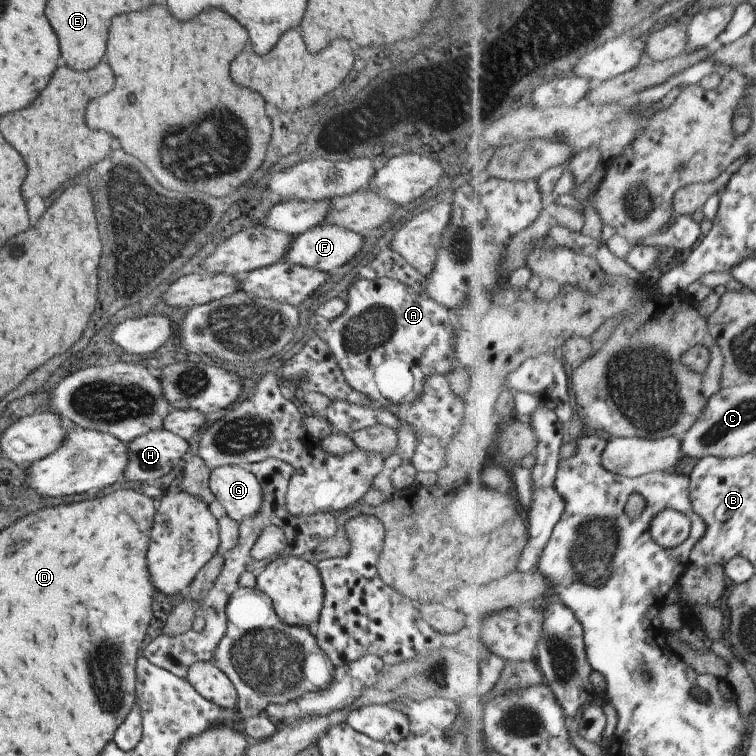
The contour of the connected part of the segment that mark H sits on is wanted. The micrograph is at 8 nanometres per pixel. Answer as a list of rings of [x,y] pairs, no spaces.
[[[162,428],[137,436],[127,444],[127,465],[124,480],[146,484],[166,476],[182,462],[188,441]]]

